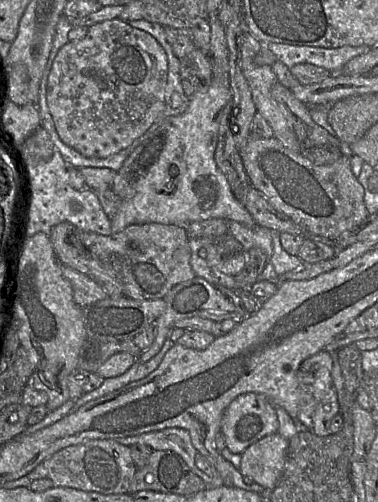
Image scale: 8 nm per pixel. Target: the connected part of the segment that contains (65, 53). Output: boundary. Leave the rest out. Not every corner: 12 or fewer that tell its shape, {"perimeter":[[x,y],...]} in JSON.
{"perimeter":[[119,18],[60,48],[47,102],[90,158],[162,117],[166,52]]}

